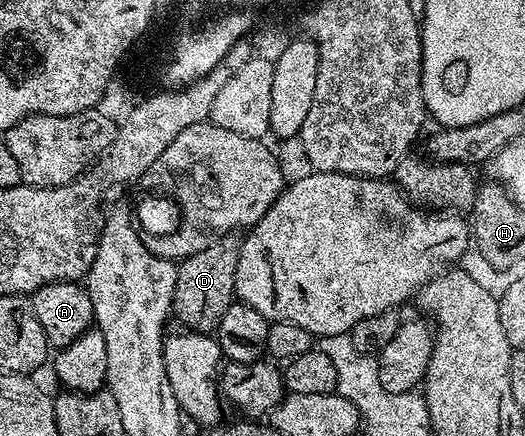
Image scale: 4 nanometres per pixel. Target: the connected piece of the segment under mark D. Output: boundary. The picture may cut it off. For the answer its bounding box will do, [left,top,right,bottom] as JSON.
[172,233,241,332]

